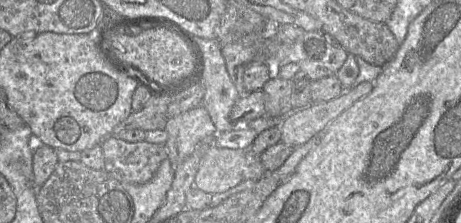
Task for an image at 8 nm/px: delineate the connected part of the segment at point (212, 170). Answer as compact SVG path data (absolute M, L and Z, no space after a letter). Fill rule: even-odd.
M211 146L201 158L194 186L210 193L223 193L244 180L245 150Z

